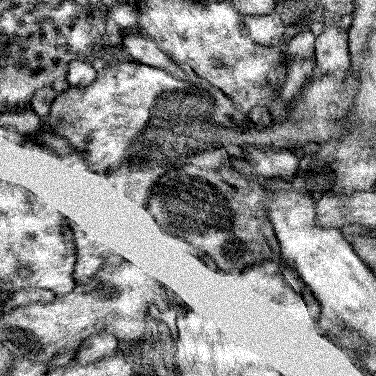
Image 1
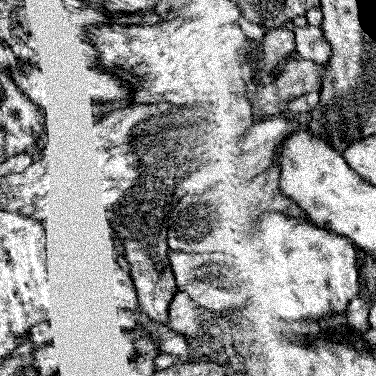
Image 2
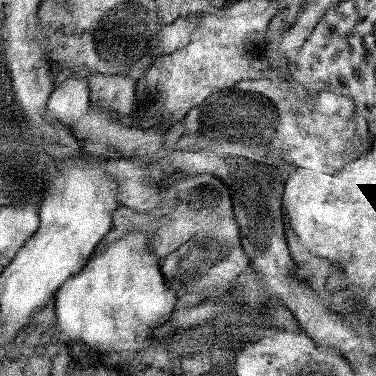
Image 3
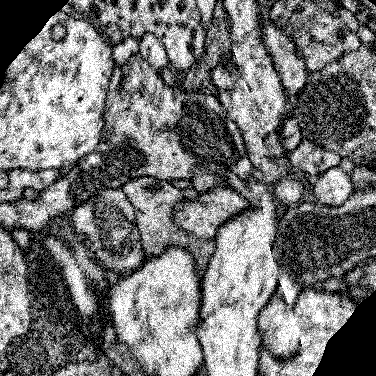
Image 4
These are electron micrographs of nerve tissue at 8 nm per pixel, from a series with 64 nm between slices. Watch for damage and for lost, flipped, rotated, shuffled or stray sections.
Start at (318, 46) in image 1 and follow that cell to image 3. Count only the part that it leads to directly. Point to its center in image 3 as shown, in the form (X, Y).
(67, 102)

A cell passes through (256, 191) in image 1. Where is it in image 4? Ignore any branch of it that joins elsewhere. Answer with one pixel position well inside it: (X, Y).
(155, 198)

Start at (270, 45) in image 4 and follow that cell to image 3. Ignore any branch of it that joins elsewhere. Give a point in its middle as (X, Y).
(175, 37)

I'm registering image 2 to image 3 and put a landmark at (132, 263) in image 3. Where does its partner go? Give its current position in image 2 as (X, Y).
(256, 238)

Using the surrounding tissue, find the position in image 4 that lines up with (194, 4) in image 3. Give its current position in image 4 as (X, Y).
(297, 34)

